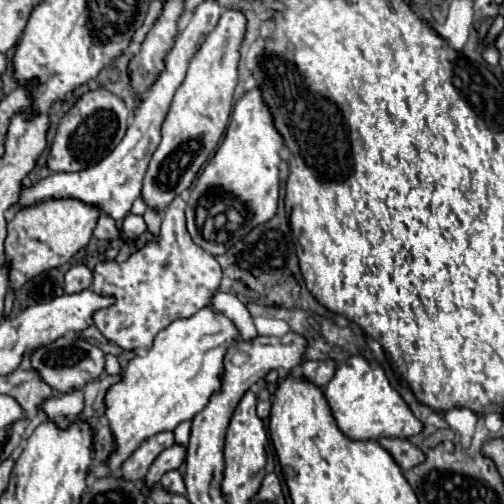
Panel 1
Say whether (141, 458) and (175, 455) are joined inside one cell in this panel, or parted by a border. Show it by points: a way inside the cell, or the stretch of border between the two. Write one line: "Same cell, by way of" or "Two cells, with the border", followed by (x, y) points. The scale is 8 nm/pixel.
Two cells, with the border (141, 482), (149, 468), (153, 465), (153, 462), (159, 457), (159, 454), (176, 443)

